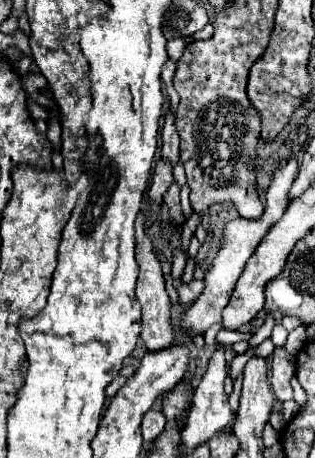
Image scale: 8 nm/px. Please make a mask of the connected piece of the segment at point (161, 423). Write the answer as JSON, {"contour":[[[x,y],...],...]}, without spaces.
{"contour":[[[151,408],[149,412],[145,412],[143,422],[141,422],[141,430],[143,430],[143,440],[153,442],[165,430],[165,416],[161,414],[161,410]]]}

